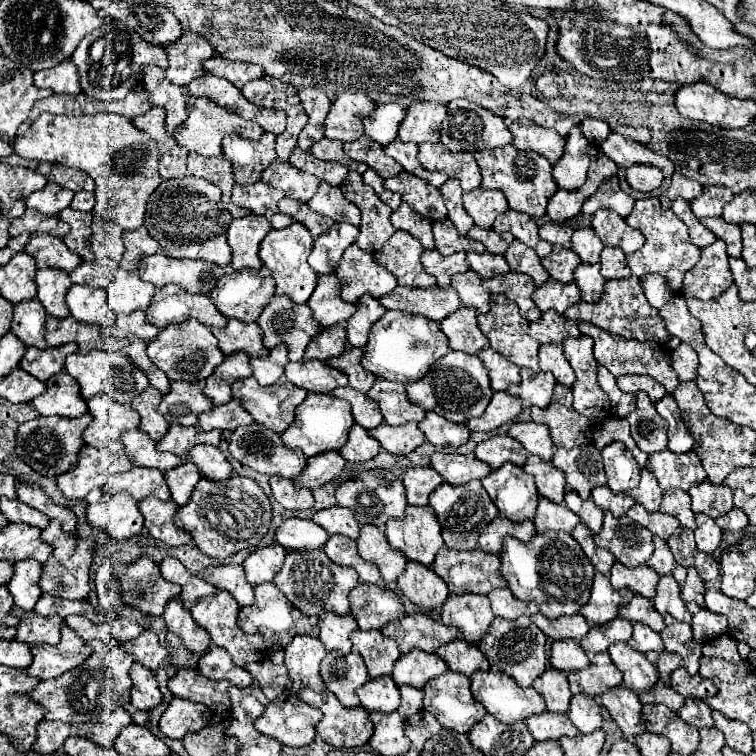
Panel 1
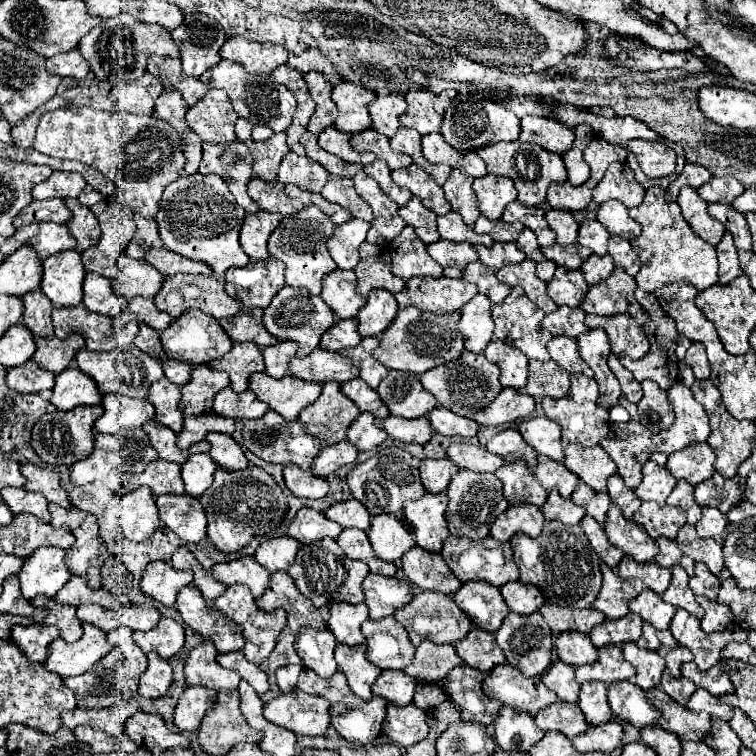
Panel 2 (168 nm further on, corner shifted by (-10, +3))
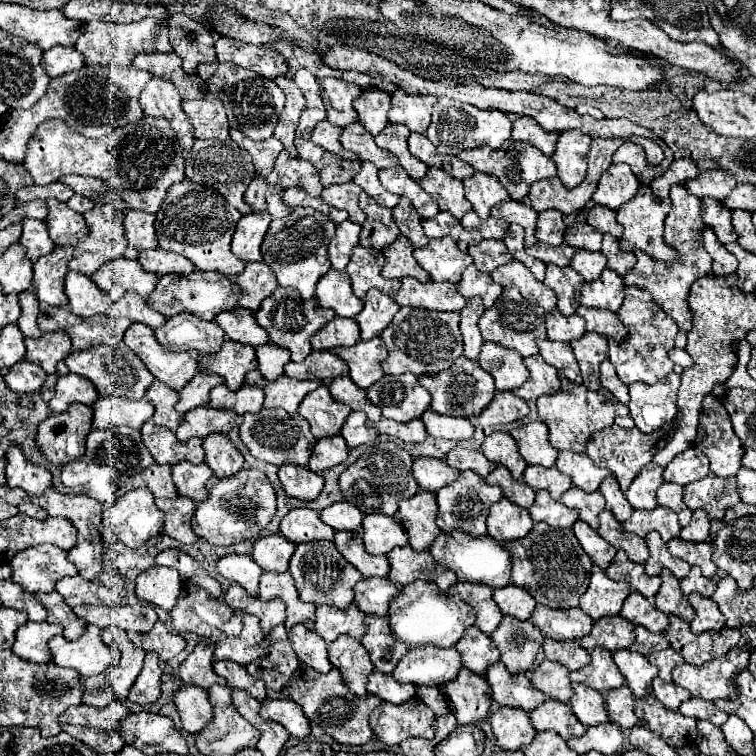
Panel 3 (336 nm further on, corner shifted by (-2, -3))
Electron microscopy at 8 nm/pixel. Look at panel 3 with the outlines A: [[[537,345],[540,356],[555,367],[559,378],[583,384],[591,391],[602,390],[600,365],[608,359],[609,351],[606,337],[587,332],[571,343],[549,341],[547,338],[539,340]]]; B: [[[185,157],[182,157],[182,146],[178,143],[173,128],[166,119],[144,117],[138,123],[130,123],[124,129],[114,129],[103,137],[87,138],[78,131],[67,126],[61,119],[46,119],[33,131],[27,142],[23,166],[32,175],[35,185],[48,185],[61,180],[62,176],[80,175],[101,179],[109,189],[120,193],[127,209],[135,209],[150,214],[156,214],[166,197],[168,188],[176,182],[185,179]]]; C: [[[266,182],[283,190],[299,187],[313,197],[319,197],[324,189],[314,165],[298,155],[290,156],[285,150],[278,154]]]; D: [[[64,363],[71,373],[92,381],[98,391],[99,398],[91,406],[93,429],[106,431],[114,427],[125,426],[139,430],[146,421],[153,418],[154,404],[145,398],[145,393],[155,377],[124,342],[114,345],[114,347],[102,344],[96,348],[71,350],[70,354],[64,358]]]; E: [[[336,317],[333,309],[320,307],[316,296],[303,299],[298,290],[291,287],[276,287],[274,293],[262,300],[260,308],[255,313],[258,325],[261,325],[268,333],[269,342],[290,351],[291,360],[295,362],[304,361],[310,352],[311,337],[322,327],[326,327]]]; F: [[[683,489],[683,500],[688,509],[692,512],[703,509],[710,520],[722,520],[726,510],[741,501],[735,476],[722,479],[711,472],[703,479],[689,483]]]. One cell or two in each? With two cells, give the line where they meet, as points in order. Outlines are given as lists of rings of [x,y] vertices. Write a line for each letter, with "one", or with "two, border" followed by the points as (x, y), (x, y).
A: two, border (570, 343), (569, 346), (572, 349), (583, 383)
B: one
C: one
D: two, border (99, 396), (110, 395), (130, 399), (144, 398)
E: one
F: one

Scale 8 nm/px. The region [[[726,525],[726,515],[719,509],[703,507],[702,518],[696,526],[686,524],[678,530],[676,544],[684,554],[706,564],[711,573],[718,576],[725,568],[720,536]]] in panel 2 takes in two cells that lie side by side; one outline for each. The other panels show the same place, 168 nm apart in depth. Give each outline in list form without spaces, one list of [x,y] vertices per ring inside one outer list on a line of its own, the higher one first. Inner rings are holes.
[[[703,507],[702,518],[696,523],[698,537],[720,539],[727,525],[726,515],[714,507]]]
[[[686,524],[678,530],[676,544],[684,554],[707,565],[711,573],[719,575],[725,568],[721,539],[698,537],[694,525]]]

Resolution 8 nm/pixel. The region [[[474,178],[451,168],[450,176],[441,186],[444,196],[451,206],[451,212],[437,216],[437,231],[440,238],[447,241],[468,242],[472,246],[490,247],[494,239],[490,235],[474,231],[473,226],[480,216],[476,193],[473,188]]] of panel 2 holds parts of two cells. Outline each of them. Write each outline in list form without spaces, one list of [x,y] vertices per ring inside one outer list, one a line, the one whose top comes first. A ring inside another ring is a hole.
[[[451,168],[450,176],[441,186],[444,196],[450,203],[451,211],[460,214],[464,223],[474,226],[480,216],[477,205],[476,193],[473,188],[474,178],[461,173],[458,169]]]
[[[451,211],[446,215],[437,216],[437,231],[440,238],[447,239],[447,241],[468,242],[472,246],[484,245],[490,247],[494,244],[494,239],[490,235],[480,234],[474,231],[473,226],[466,225],[462,216]]]

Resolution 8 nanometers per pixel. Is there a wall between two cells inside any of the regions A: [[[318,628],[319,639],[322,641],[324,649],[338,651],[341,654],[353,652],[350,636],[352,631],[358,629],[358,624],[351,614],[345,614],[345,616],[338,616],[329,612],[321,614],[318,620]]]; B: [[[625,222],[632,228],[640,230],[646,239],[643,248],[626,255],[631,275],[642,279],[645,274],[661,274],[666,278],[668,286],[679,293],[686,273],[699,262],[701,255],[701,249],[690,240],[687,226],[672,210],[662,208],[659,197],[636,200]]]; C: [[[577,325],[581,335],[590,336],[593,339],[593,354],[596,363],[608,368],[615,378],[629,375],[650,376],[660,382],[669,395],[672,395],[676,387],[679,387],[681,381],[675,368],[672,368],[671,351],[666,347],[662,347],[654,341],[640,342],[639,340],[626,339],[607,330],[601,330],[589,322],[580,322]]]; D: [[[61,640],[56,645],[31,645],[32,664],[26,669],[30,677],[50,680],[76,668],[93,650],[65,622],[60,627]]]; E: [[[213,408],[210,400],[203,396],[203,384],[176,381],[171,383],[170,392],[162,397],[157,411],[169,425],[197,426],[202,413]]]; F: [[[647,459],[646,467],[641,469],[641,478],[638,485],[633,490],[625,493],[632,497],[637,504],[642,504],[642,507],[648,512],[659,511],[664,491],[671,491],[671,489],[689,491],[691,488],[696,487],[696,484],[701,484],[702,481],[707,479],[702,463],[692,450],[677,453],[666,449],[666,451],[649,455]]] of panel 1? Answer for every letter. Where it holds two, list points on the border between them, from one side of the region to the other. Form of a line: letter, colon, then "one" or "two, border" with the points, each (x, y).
A: one
B: one
C: one
D: one
E: one
F: two, border (644, 468), (651, 473), (663, 491)

